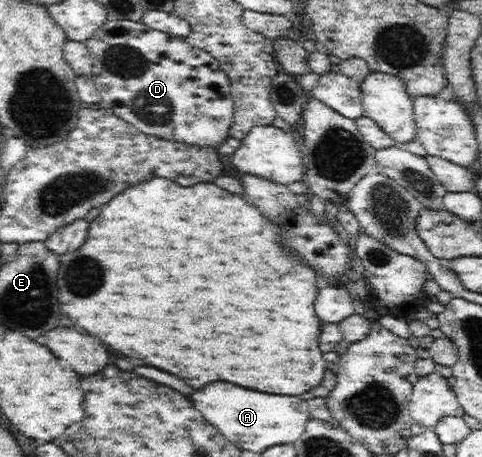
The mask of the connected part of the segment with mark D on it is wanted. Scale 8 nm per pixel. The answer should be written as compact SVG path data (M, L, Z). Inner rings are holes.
M106 20L94 35L86 40L86 45L93 55L93 66L90 72L91 78L100 92L100 106L110 108L115 111L119 118L126 120L129 124L137 127L141 132L148 135L158 136L167 140L183 141L191 145L199 145L199 147L217 147L220 146L222 140L229 136L230 126L233 122L234 115L234 100L230 91L230 80L227 78L227 73L220 67L218 59L210 52L201 50L189 44L180 36L170 35L166 32L155 30L148 27L141 21L135 22L132 20Z

